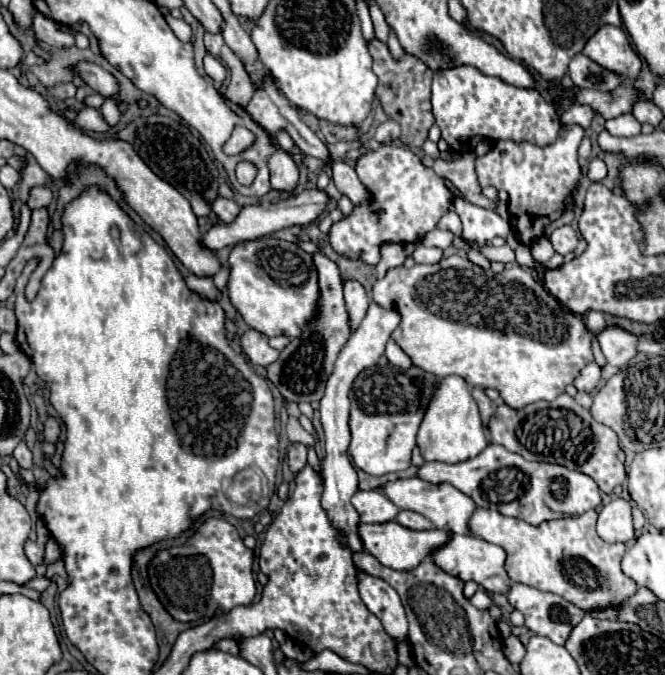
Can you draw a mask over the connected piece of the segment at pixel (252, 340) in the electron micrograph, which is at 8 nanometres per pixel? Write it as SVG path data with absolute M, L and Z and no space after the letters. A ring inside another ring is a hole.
M250 329L242 335L242 349L248 355L248 359L260 367L272 365L272 361L276 361L280 355L280 351L276 351L268 345L268 337L254 329Z

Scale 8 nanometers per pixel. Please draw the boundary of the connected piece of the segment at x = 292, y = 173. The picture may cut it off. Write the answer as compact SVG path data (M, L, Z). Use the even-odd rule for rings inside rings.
M278 147L278 151L268 161L270 167L270 185L276 191L294 191L298 185L298 167L292 157Z

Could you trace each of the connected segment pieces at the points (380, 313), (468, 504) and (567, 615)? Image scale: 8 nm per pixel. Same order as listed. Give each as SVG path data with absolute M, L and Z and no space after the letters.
M372 301L364 321L360 323L356 333L352 333L352 337L348 339L348 343L340 351L340 355L336 359L334 373L328 379L326 393L324 393L322 401L320 401L320 417L322 417L324 433L326 433L326 439L324 439L326 441L326 457L322 461L322 469L324 469L322 505L324 505L324 511L328 513L328 519L332 521L332 525L336 525L336 531L340 533L340 541L344 541L344 547L348 547L352 553L364 551L364 543L360 541L360 535L358 535L360 515L356 513L356 509L350 503L352 495L358 491L358 477L356 477L356 469L350 465L350 459L346 455L348 453L348 443L350 443L350 427L348 427L350 401L348 401L348 391L350 391L354 379L358 377L358 373L372 367L372 365L376 365L378 359L384 355L386 343L388 343L392 331L398 327L398 323L400 323L400 313L398 313L396 307L384 309L382 305L376 305Z
M410 477L410 479L398 479L398 481L384 485L384 491L386 491L386 497L396 507L410 509L410 511L416 511L416 513L428 517L436 529L444 529L448 533L460 533L460 535L470 533L468 521L470 521L472 513L476 511L476 503L468 495L464 495L462 491L458 491L456 487L452 487L448 483L432 485L432 483L426 483L418 477Z
M512 583L512 589L508 593L508 601L512 603L514 609L522 611L524 619L526 619L526 627L536 633L536 635L544 635L548 639L552 639L556 645L564 645L566 639L570 637L570 631L582 621L584 611L578 609L576 605L568 603L566 599L554 595L554 593L542 593L534 587L522 585L522 583Z

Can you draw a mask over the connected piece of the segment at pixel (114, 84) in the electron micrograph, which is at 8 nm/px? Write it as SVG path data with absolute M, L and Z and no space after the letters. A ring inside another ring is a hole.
M86 61L78 63L76 73L78 73L96 93L100 93L100 95L106 97L106 99L114 99L114 101L120 103L120 83L118 83L118 79L116 79L112 73L108 73L108 71L102 69L100 65L86 63Z

